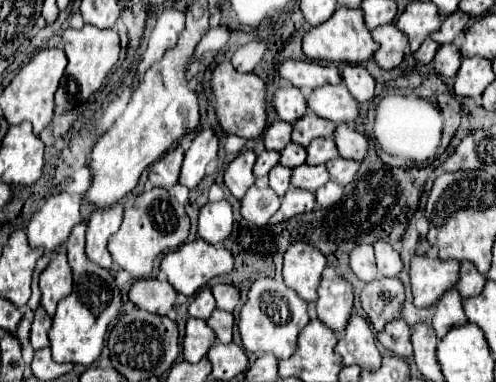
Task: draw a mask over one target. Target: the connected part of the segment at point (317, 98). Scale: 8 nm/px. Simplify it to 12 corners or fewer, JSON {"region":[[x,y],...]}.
{"region":[[343,84],[311,92],[307,106],[335,124],[353,122],[359,104]]}

